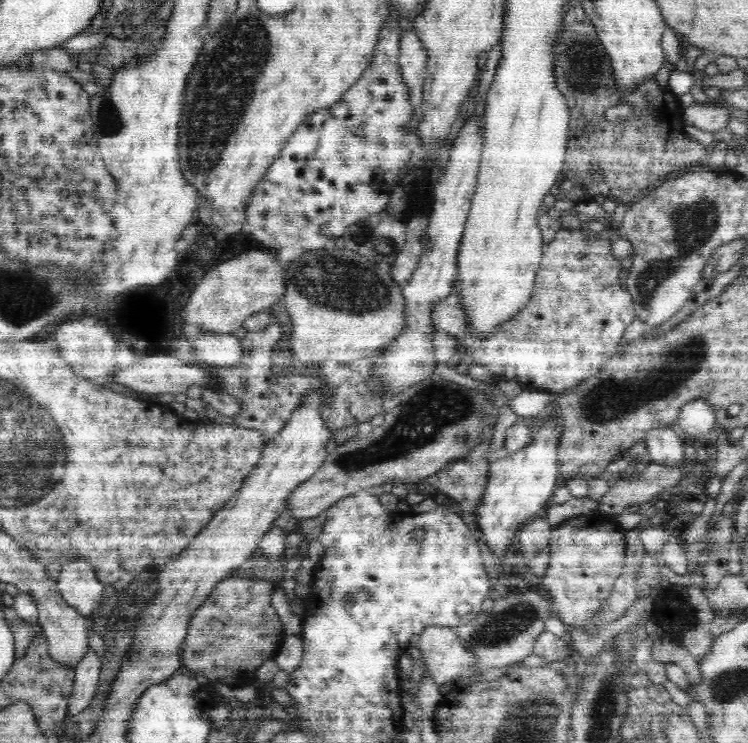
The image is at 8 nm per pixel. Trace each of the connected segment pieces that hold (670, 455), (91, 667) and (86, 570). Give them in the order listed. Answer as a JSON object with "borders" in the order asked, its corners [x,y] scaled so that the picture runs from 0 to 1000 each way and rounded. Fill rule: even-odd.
{"borders":[[[[900,573],[874,577],[858,594],[870,623],[885,623],[893,630],[913,627],[916,590]]],[[[118,872],[115,883],[104,891],[100,902],[100,915],[91,939],[90,966],[107,961],[120,950],[128,923],[131,923],[131,910],[134,910],[135,891],[131,882]]],[[[112,751],[87,755],[75,786],[88,813],[98,816],[111,830],[118,830],[136,810],[139,789],[130,779],[127,764]]]]}

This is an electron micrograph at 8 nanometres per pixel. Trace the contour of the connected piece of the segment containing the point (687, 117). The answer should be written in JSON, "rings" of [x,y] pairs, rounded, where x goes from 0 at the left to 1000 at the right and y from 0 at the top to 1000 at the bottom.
{"rings":[[[930,137],[913,147],[913,162],[921,170],[929,170],[943,178],[957,178],[972,174],[976,167],[979,145],[967,140],[952,143],[949,140],[932,140]]]}

